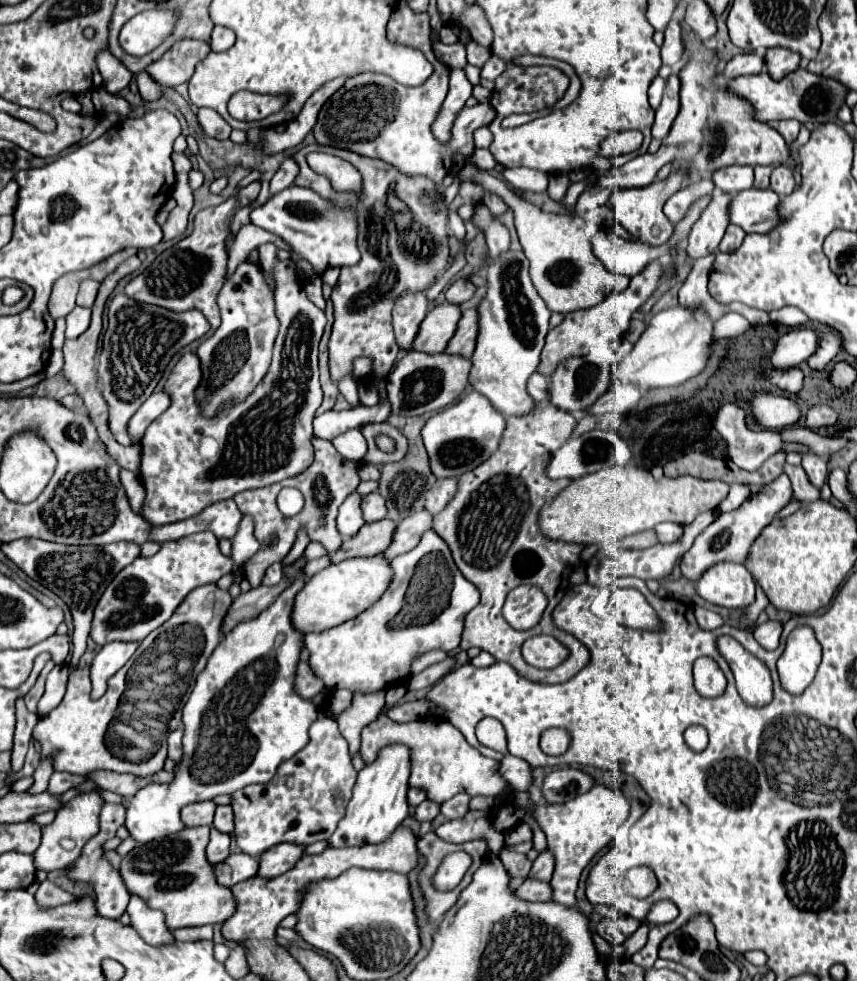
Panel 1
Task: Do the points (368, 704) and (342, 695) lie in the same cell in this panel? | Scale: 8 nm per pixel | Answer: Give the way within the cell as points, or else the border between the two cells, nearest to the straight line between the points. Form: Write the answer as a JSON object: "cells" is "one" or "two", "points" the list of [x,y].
{"cells":"two","points":[[337,720],[339,719],[339,716],[341,714],[344,714],[344,711],[347,711],[351,707],[353,701],[353,694]]}

